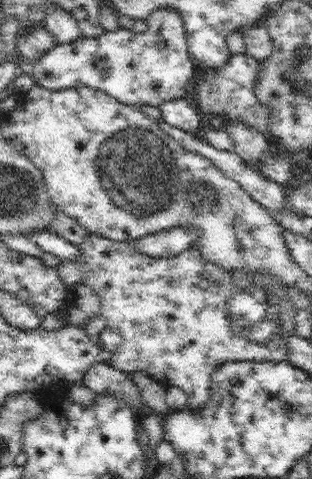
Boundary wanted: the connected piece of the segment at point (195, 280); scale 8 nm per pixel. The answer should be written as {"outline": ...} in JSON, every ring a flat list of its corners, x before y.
{"outline":[[88,233,82,244,79,244,81,258,77,262,62,260,57,266,59,277,64,284,83,283,91,287,100,298,99,316,87,318,85,327,89,338,99,345,99,334,105,327,121,333,121,346,113,353,109,362,117,369,132,373,135,370,152,376,164,387,177,386,187,396,187,409,201,410,207,400,214,396,213,372,227,362,249,360,251,362,272,361,275,364,289,361,287,340,295,329,295,307,289,301,286,292,279,294,279,332,273,334,267,342,255,342,235,334,227,320,227,301,235,290,233,278,245,276,244,271,227,271,221,265,208,262,199,248,191,246,188,250,173,257,154,258,137,251,137,241,127,239,114,241,93,233]]}

